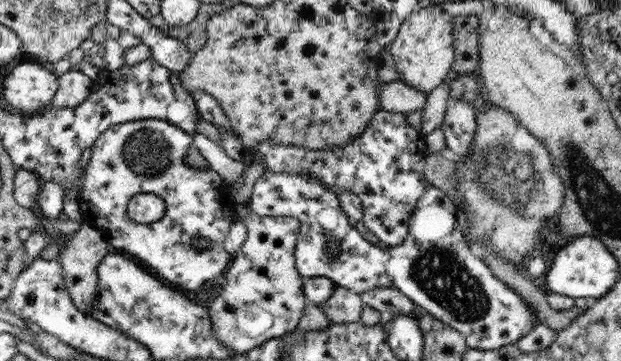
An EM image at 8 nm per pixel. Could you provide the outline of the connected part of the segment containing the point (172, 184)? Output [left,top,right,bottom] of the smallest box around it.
[79,118,236,292]

